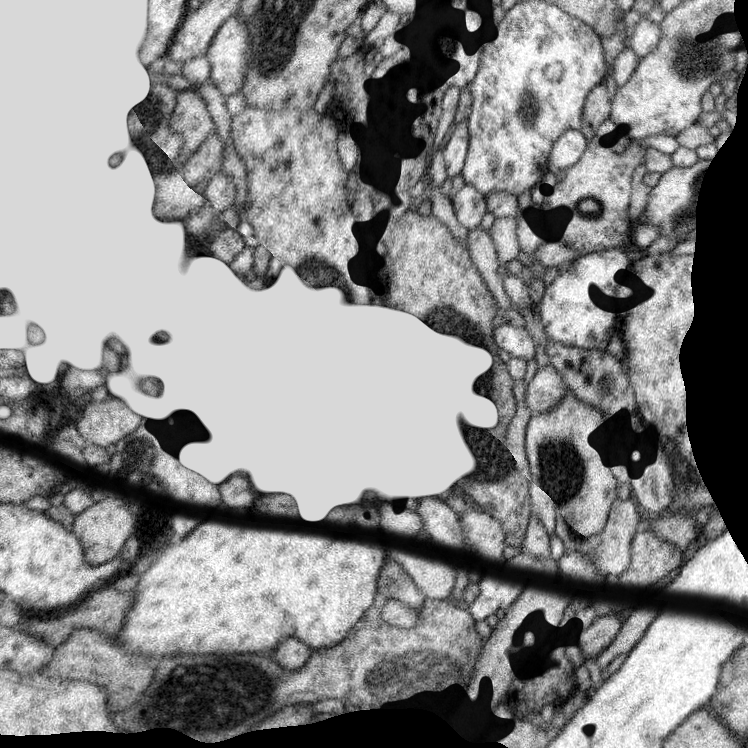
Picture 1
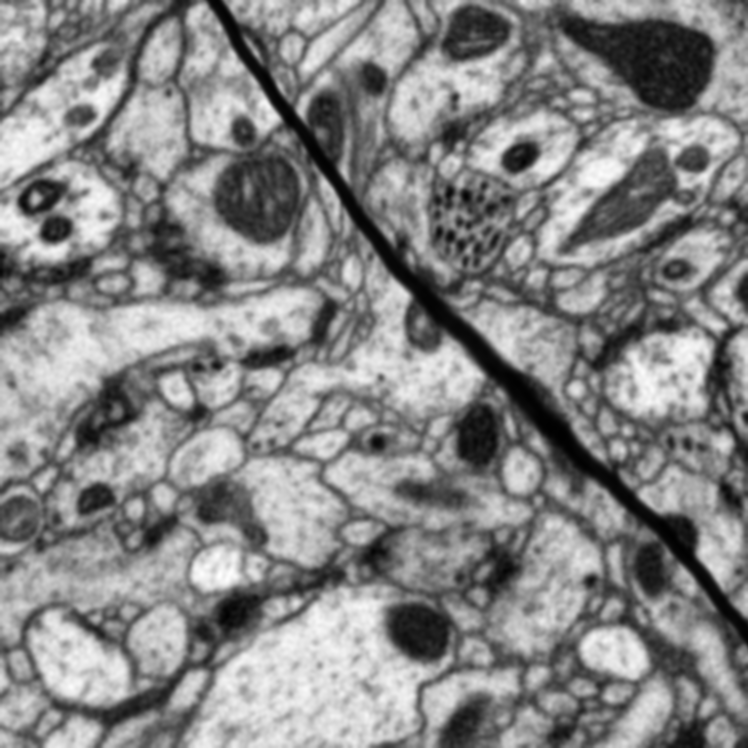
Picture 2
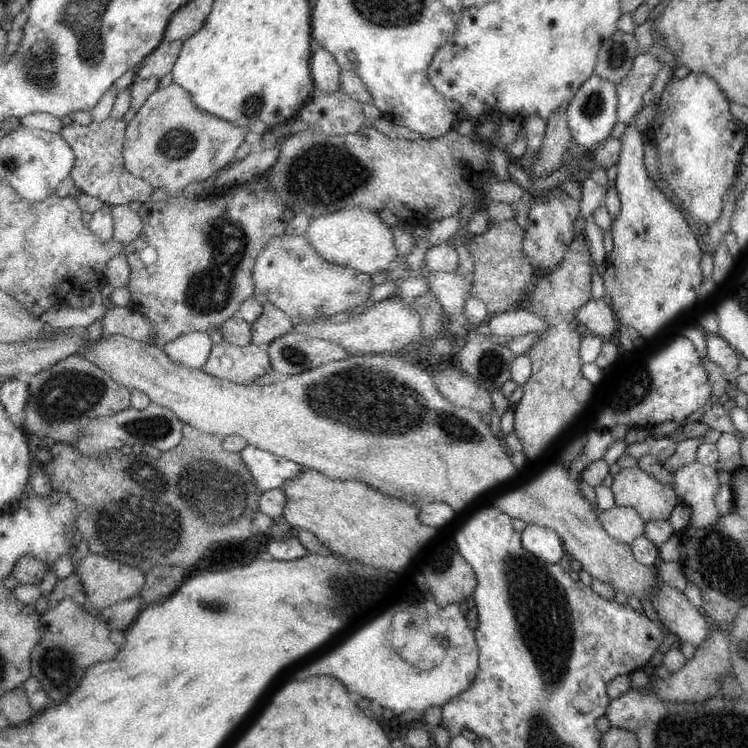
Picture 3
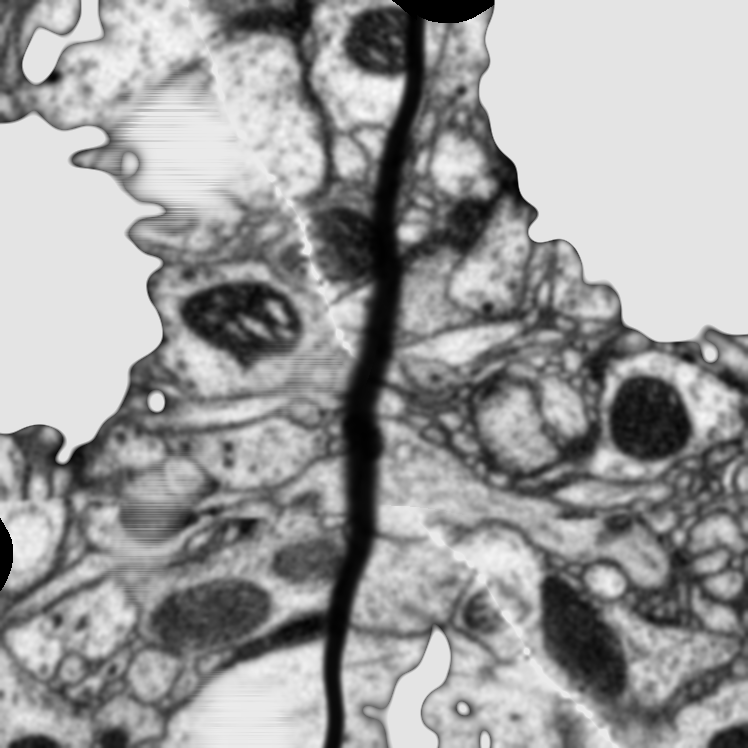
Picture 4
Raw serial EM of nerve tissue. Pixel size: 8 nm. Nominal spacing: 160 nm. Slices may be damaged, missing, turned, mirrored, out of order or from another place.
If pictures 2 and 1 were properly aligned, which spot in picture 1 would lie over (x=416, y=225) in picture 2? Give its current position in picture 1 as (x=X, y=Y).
(x=354, y=108)

